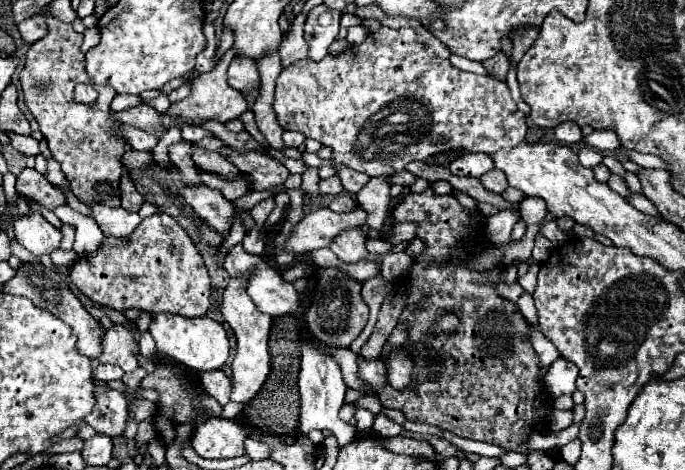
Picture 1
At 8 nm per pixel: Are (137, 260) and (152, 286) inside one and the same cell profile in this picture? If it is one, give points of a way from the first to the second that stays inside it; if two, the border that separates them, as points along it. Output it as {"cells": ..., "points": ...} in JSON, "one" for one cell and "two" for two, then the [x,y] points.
{"cells":"one","points":[[156,284]]}

